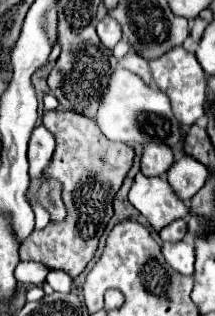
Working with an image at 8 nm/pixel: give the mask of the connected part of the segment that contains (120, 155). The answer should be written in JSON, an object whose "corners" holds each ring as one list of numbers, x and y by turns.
{"corners":[[65,110,45,112,43,124,51,130,51,134,55,134,57,140,53,158,43,174,45,178,61,182,67,218,63,222,49,222,43,230,33,230,29,238,21,242,19,254,23,262,41,262,49,270,63,270,75,278,85,270,85,266,95,256,99,238,109,218,113,216,111,202,131,168,133,148,129,148,123,142,113,142,105,138,105,134,97,130,95,120,75,112]]}

